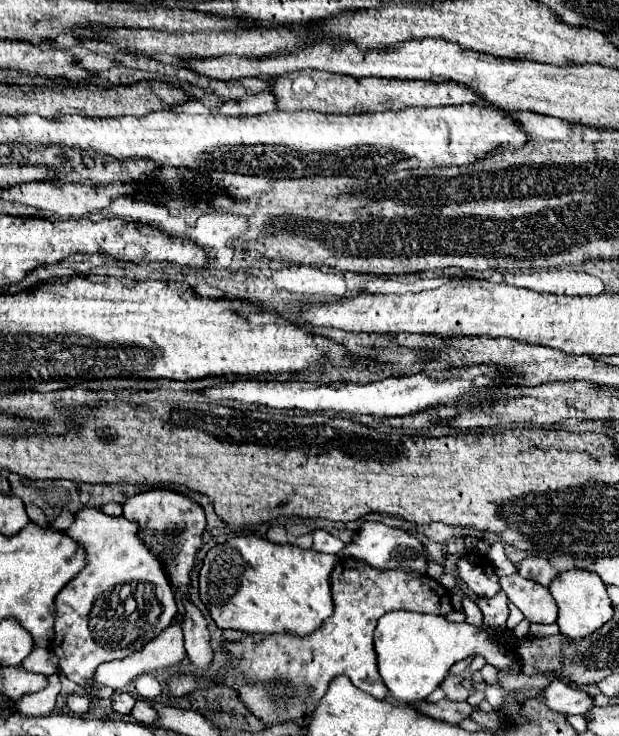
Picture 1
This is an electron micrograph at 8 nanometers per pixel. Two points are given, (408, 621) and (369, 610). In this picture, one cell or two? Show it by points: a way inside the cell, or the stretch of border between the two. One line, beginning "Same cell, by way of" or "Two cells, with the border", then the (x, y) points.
Two cells, with the border (389, 694), (389, 690), (385, 687), (377, 667), (377, 658), (373, 645), (373, 633), (378, 620), (384, 614), (393, 611), (410, 611), (445, 616)

